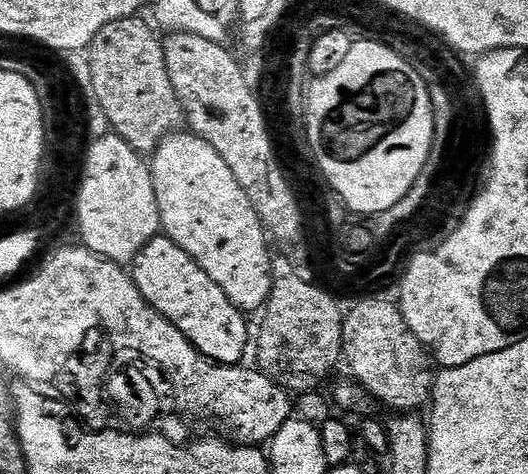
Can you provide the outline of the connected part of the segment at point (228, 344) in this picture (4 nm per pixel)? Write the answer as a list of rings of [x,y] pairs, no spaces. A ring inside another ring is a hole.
[[[158,234],[148,241],[136,256],[130,275],[140,293],[202,354],[229,366],[239,365],[244,360],[244,336],[231,332],[238,316],[237,309],[230,298],[222,294],[222,286],[218,286],[186,250],[178,247],[171,236]]]

